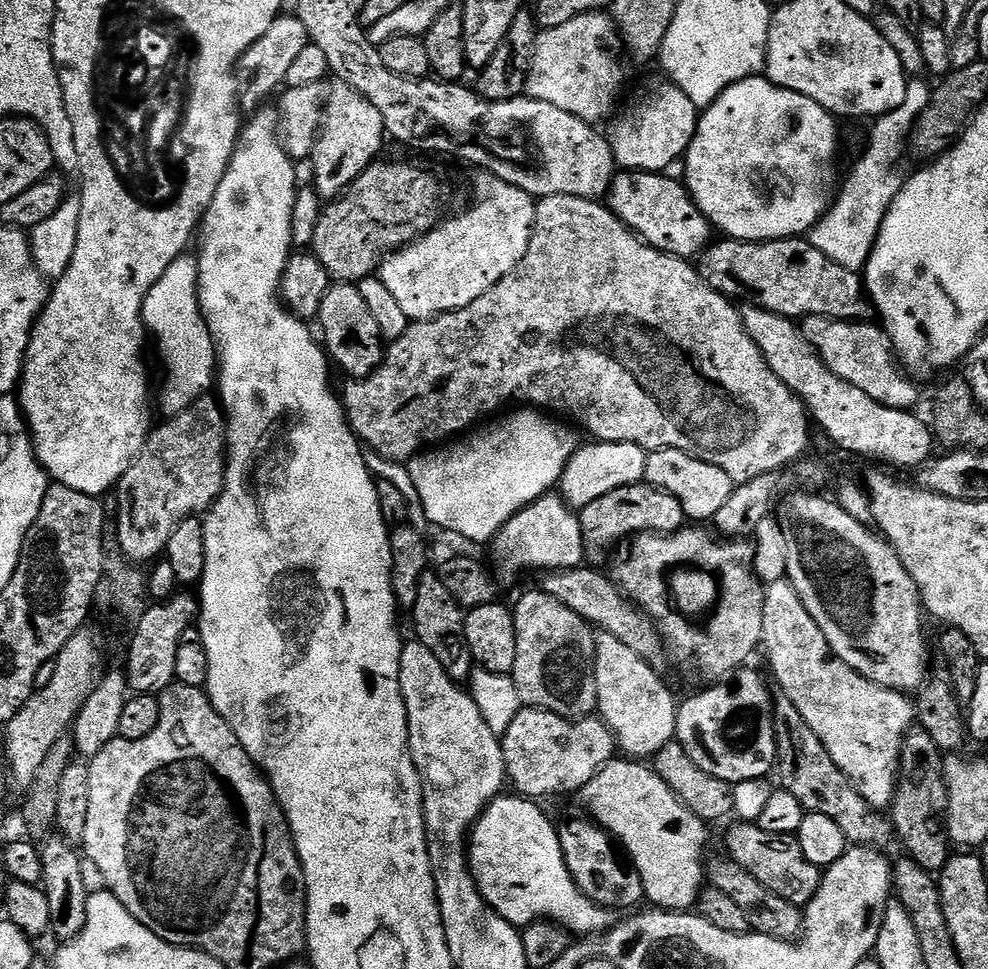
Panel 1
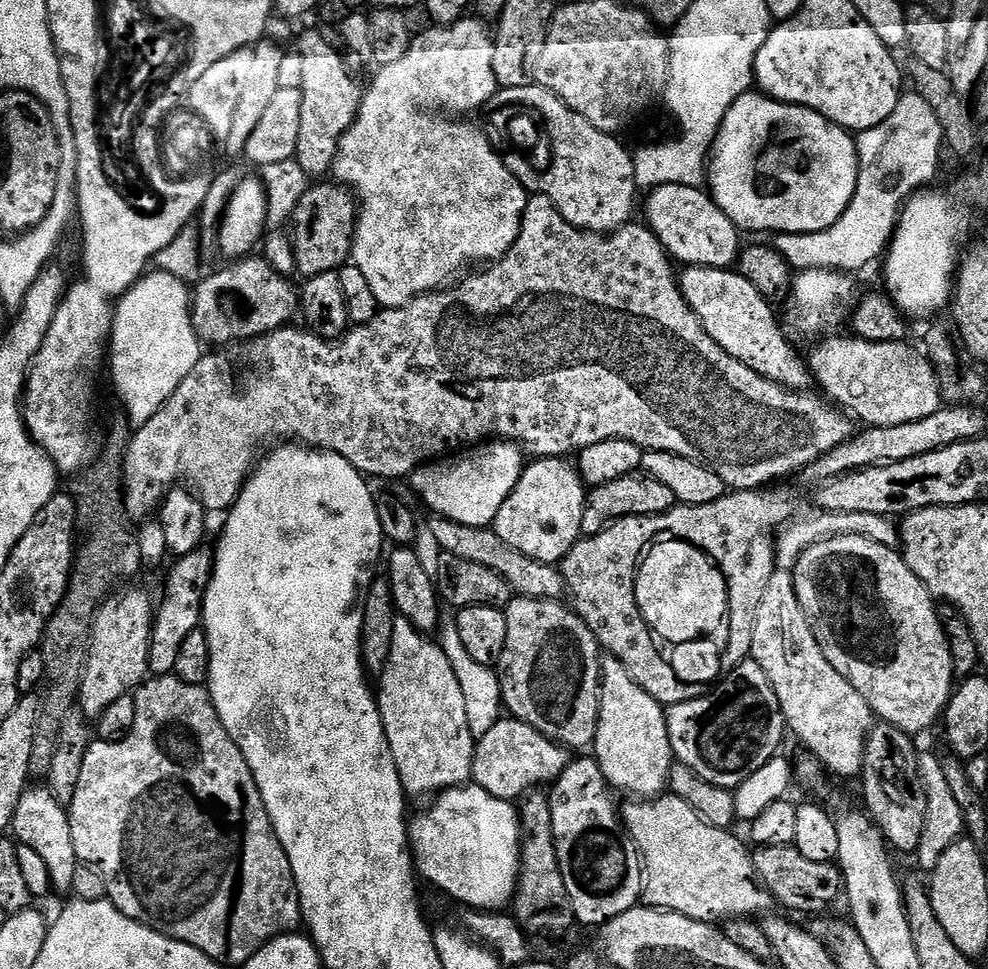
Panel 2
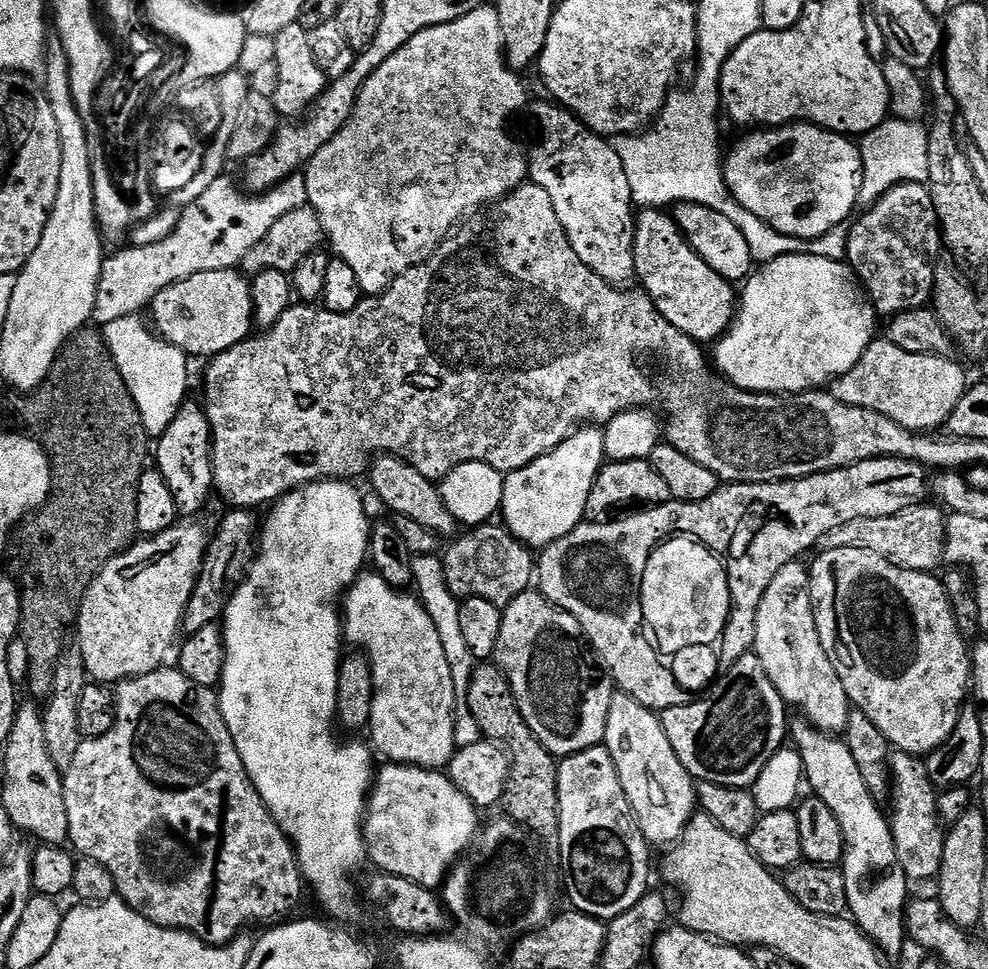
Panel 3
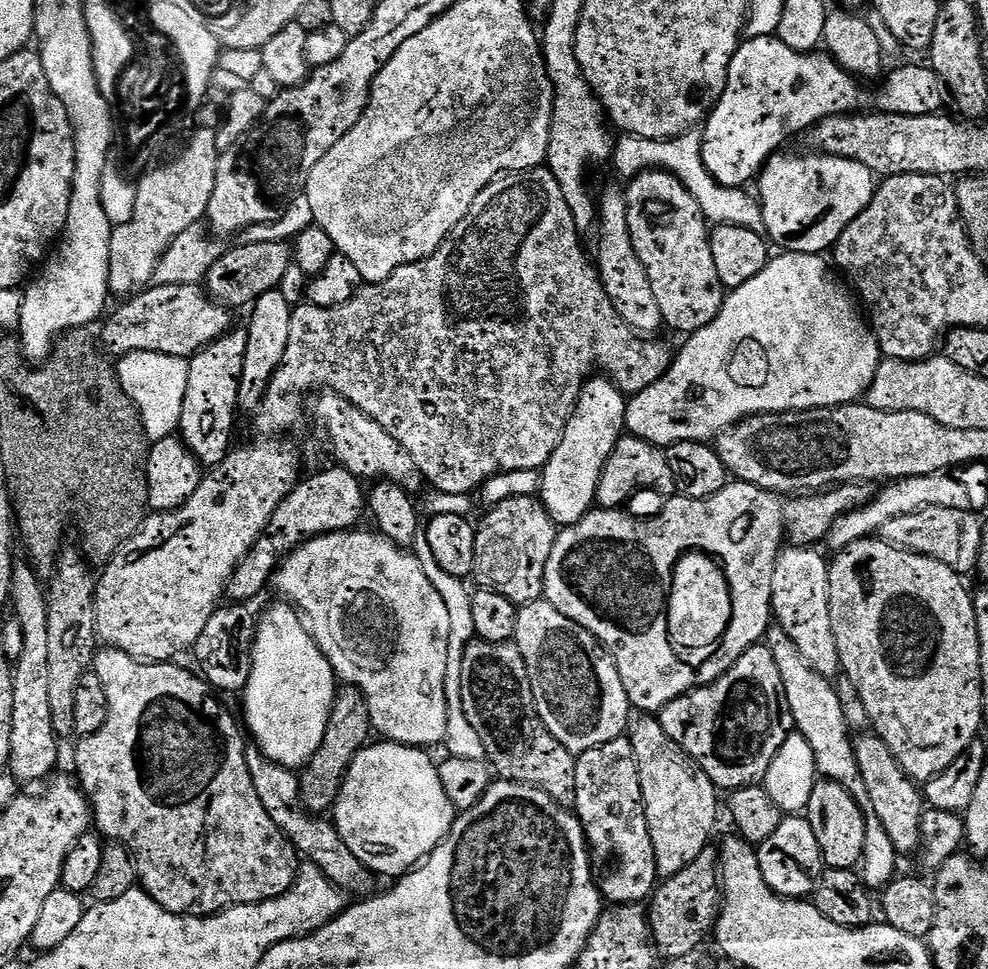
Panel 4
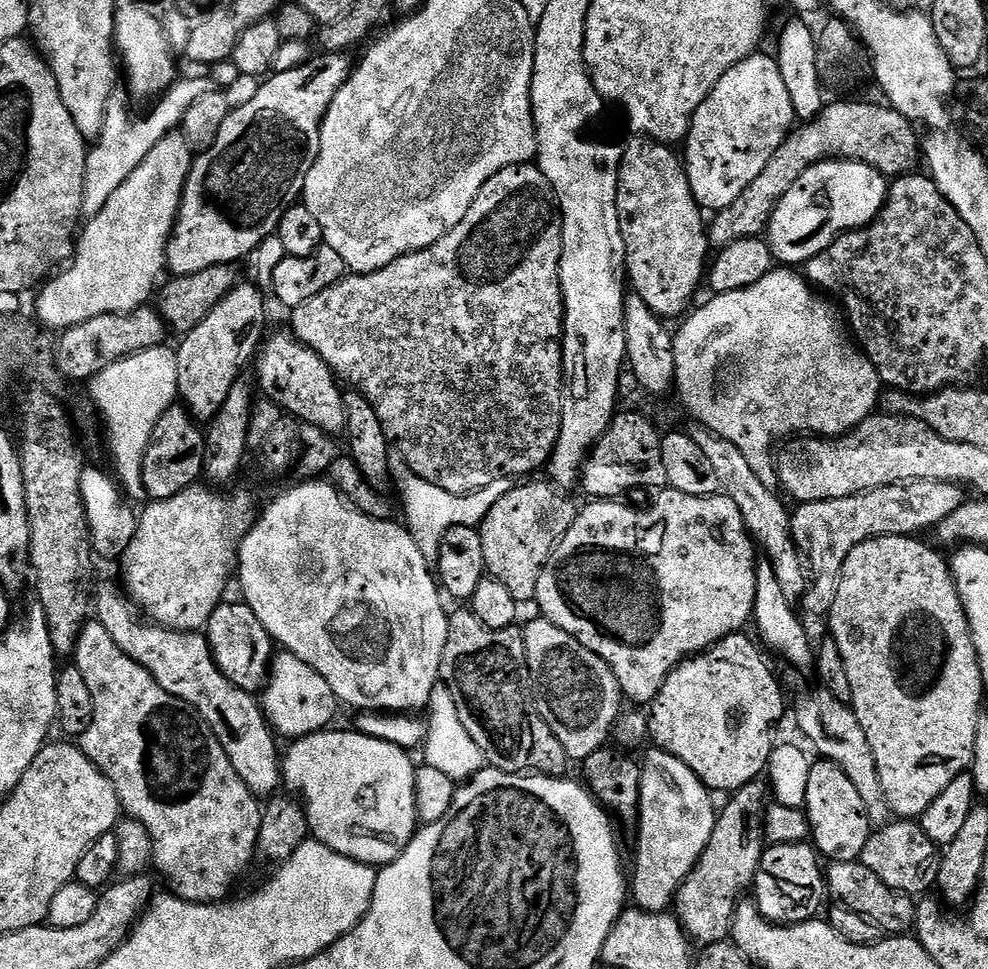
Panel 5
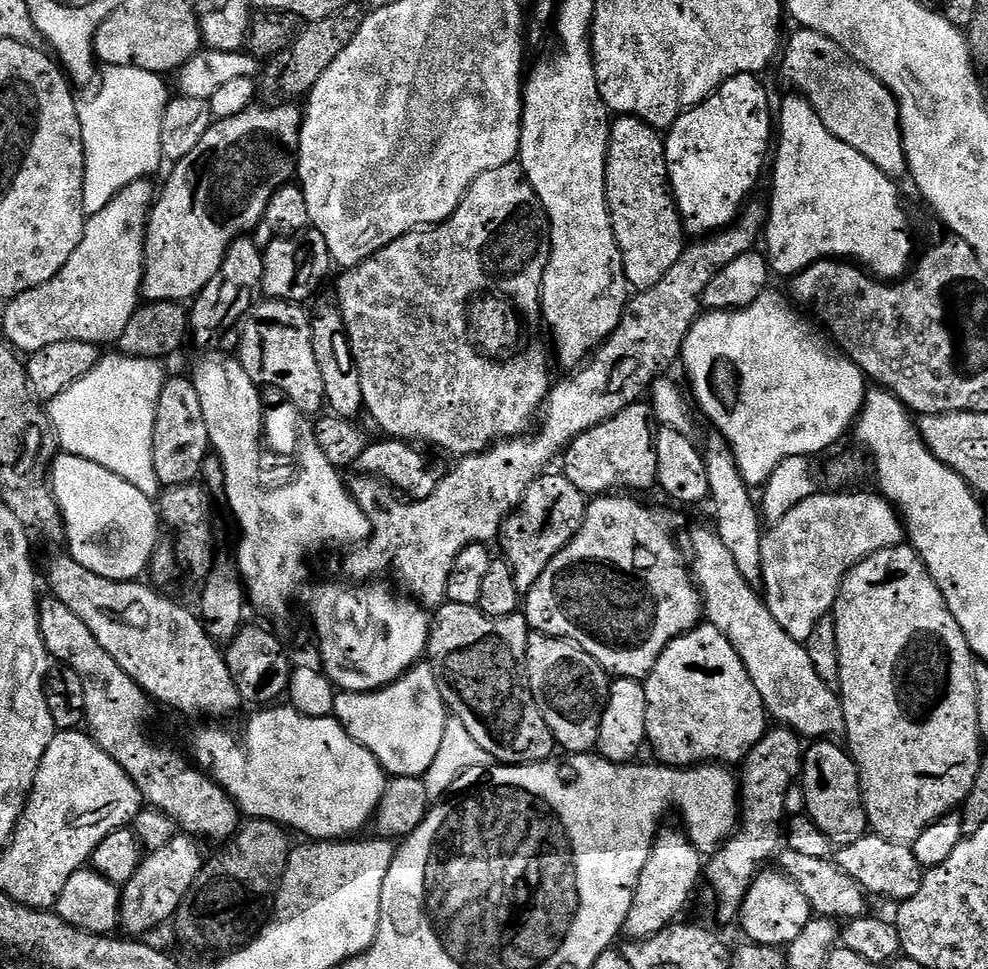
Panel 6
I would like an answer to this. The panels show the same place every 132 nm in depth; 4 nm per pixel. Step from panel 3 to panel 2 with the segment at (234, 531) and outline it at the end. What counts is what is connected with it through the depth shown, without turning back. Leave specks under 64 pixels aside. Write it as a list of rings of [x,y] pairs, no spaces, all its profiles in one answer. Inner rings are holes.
[[[201,546],[198,550],[190,550],[190,554],[179,557],[175,563],[164,580],[164,597],[161,600],[159,597],[152,621],[148,671],[153,677],[170,676],[175,673],[178,649],[182,642],[186,642],[186,634],[201,627],[204,618],[204,593],[208,591],[208,583],[212,580],[216,557],[211,547]]]

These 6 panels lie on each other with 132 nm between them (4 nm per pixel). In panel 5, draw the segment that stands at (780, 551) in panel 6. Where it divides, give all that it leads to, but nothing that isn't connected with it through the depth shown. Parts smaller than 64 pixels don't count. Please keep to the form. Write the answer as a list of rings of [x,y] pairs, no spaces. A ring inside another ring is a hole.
[[[909,480],[907,484],[891,484],[850,498],[800,504],[791,513],[792,538],[810,565],[811,580],[802,606],[812,616],[827,617],[836,597],[836,582],[854,546],[879,536],[916,536],[935,529],[942,518],[950,518],[958,506],[966,503],[966,492],[955,484],[933,480]],[[965,495],[965,496],[964,496]],[[812,563],[812,568],[811,564]],[[813,574],[816,577],[813,578]]]

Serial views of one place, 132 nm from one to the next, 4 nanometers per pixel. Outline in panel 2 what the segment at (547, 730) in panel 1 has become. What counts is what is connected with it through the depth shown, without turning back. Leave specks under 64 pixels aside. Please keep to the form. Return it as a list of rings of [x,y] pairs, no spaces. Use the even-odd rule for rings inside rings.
[[[501,718],[484,737],[477,739],[472,780],[482,790],[494,794],[494,798],[516,802],[544,786],[540,784],[551,785],[563,774],[569,763],[570,752],[564,745],[555,744],[526,722]]]

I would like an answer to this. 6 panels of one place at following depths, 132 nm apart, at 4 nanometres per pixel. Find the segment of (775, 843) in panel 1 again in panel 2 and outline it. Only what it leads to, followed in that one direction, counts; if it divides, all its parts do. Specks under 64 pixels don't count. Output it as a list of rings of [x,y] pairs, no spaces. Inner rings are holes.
[[[795,846],[757,847],[752,852],[756,879],[777,905],[792,912],[824,912],[842,896],[842,877],[835,863],[813,862],[804,857]]]

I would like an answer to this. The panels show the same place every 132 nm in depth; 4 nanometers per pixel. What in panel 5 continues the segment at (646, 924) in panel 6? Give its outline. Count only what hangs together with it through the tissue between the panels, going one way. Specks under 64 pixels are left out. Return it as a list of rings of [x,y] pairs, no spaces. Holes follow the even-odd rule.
[[[657,748],[641,761],[639,784],[639,809],[636,826],[638,826],[638,856],[636,870],[630,876],[630,896],[635,907],[644,912],[662,912],[673,903],[681,883],[693,870],[698,858],[704,853],[707,842],[713,834],[718,815],[711,791],[698,779],[697,775],[681,759],[674,758],[668,752]]]

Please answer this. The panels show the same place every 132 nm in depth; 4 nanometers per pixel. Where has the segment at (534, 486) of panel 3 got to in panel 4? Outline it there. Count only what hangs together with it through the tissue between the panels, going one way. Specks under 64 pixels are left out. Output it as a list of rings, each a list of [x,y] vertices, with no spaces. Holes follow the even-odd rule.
[[[600,379],[590,381],[581,390],[572,408],[572,417],[559,433],[556,447],[538,476],[539,503],[544,512],[560,526],[574,524],[588,515],[596,499],[596,484],[600,481],[606,453],[618,440],[616,422],[621,421],[626,400],[611,380]]]

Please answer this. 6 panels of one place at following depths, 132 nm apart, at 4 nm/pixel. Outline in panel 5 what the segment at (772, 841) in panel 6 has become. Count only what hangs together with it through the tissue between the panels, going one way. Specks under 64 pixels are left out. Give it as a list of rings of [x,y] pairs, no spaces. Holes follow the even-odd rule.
[[[763,779],[751,780],[727,797],[728,805],[719,809],[716,825],[704,853],[692,872],[681,883],[674,897],[674,915],[697,945],[722,943],[729,939],[736,909],[744,891],[756,882],[760,859],[766,847],[764,813],[770,788]]]

